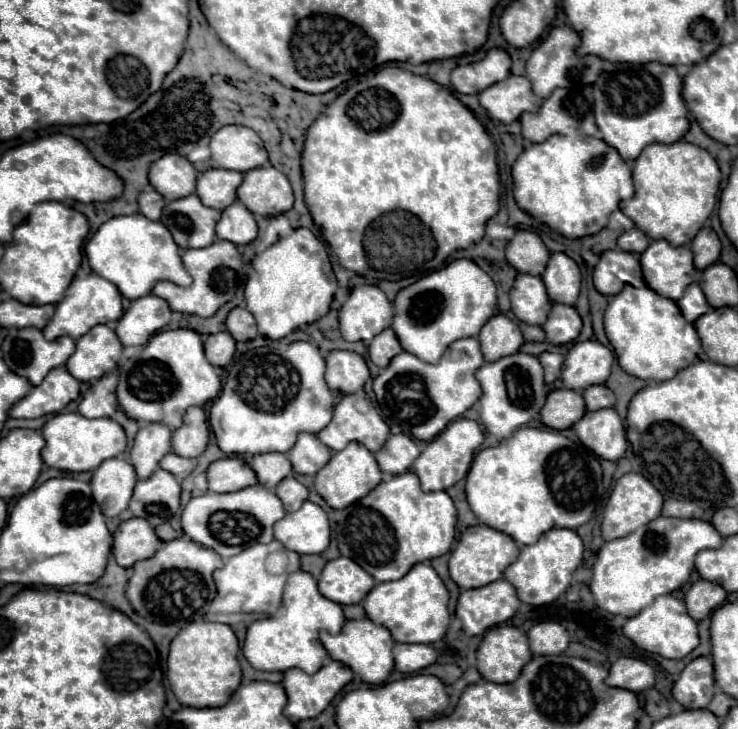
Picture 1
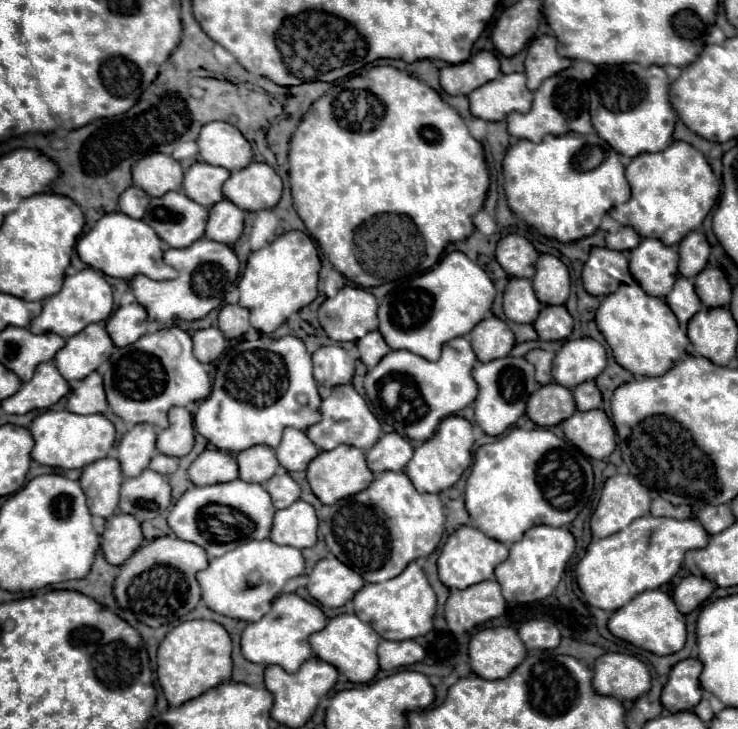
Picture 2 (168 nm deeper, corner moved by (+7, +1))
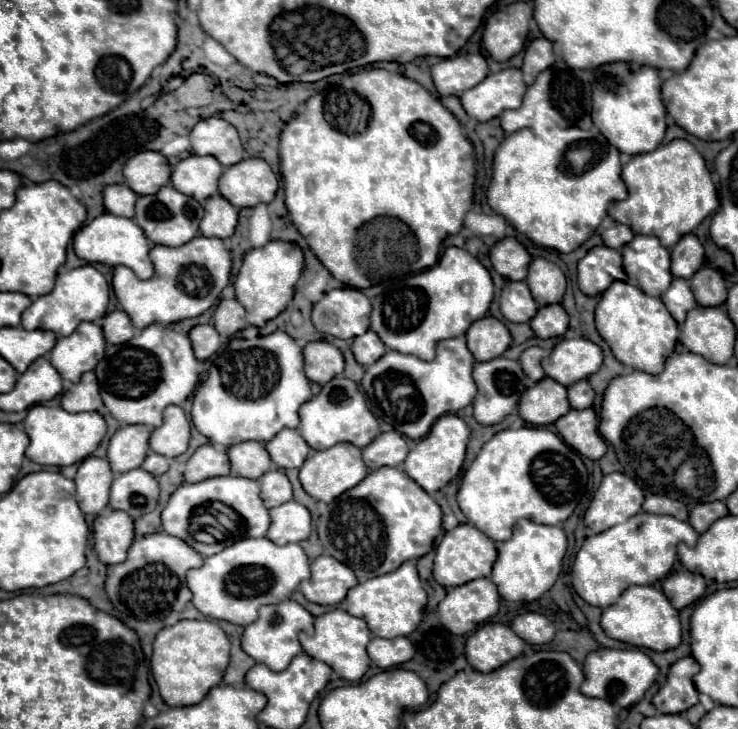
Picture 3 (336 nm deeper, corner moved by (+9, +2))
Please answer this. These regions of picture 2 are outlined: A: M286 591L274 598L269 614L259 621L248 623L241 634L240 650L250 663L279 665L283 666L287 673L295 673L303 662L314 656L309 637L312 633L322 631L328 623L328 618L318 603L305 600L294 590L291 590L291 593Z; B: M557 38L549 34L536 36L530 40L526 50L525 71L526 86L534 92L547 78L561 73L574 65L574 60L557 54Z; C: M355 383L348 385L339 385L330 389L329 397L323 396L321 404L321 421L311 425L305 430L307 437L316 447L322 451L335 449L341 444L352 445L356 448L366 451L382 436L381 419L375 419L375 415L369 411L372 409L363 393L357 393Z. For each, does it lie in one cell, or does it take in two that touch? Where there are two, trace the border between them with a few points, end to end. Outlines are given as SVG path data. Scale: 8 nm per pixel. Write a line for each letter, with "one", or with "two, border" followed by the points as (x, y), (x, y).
A: one
B: one
C: one

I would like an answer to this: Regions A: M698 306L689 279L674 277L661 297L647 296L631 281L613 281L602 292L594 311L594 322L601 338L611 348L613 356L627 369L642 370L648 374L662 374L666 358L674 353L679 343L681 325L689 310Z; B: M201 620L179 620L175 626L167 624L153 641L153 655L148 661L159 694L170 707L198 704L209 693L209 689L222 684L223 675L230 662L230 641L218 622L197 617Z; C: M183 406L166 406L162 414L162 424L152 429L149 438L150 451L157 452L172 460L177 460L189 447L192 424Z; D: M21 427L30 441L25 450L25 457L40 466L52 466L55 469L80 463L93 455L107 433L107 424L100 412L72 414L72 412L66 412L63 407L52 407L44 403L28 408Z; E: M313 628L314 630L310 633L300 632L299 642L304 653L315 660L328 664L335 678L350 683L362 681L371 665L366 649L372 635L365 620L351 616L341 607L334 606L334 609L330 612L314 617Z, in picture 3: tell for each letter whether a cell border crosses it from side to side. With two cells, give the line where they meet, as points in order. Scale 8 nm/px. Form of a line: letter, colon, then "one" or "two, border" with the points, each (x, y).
A: two, border (660, 297), (668, 313), (680, 326)
B: one
C: one
D: one
E: one

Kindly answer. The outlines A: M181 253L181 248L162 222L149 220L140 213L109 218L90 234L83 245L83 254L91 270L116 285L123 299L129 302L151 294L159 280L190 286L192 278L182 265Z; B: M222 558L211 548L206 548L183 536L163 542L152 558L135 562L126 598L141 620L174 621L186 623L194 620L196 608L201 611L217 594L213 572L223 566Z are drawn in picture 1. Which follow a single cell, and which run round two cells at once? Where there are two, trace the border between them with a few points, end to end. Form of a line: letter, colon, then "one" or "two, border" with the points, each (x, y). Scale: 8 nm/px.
A: one
B: one

